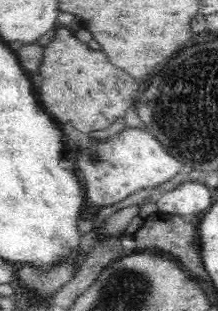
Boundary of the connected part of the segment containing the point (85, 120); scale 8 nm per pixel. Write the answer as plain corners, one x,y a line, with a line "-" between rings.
56,24
54,26
54,35
42,47
42,62
40,65
41,83
39,101
43,103
42,107
47,109
53,117
59,119
71,119
71,123
77,127
79,131
97,131
101,127
107,127
117,117
124,117
125,111
131,105
133,99
137,98
137,87
142,82
136,80
125,70
117,65
113,65
106,53
101,49
93,49
75,37
75,32
71,31
71,27

